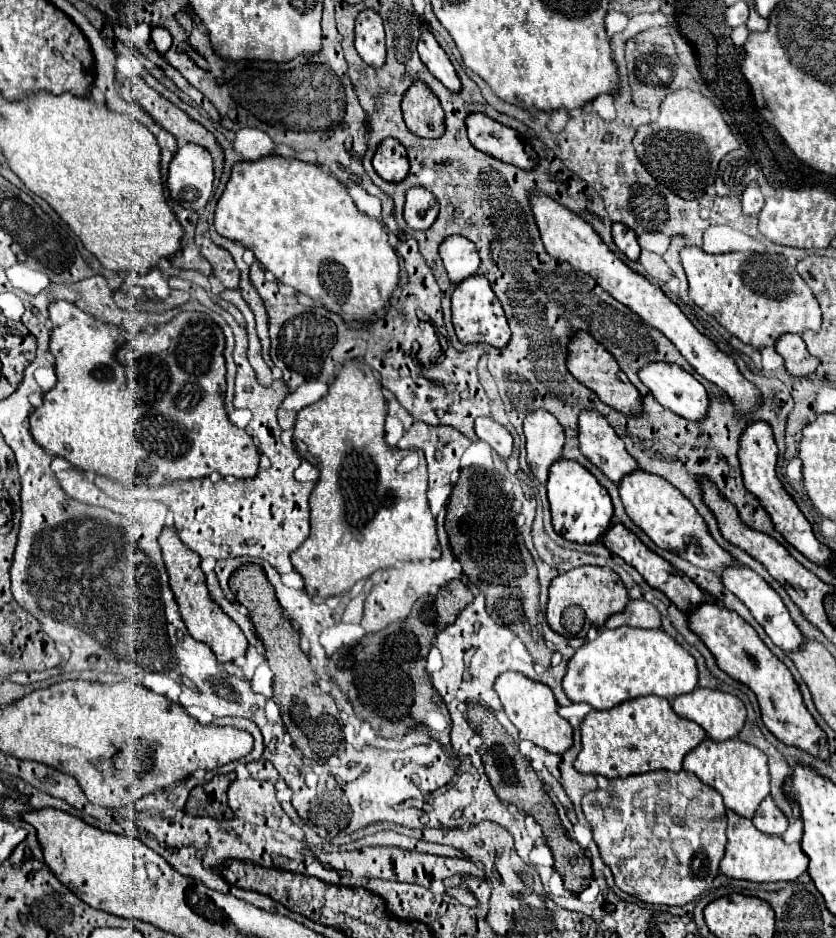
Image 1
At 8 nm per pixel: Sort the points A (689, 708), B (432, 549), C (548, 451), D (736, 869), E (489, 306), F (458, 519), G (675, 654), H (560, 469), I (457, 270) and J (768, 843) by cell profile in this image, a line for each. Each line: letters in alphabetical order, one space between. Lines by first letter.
A
B
C
D J
E
F
G
H
I

